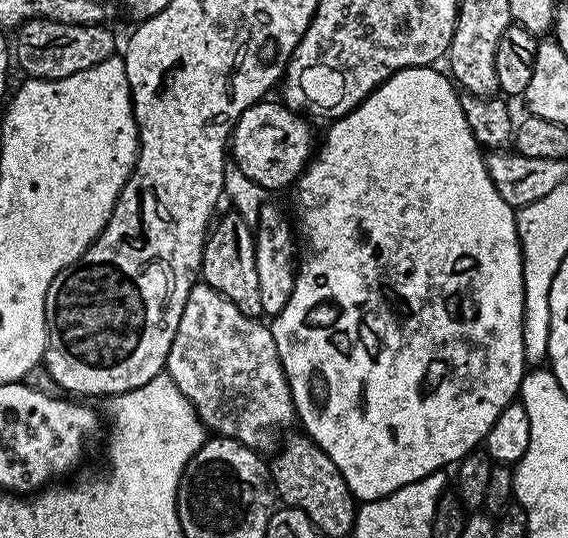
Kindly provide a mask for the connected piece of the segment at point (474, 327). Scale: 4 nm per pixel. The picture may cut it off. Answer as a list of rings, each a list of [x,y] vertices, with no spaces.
[[[421,67],[398,71],[390,79],[383,81],[361,105],[351,109],[344,117],[335,118],[329,124],[332,126],[329,127],[324,142],[321,145],[319,142],[314,156],[308,162],[308,168],[298,178],[298,186],[300,185],[300,194],[296,197],[297,203],[300,204],[300,229],[298,225],[298,233],[299,236],[300,233],[304,236],[304,245],[302,241],[302,252],[298,257],[294,291],[290,295],[290,303],[286,303],[286,307],[282,307],[279,315],[271,318],[270,321],[272,338],[278,347],[280,362],[292,392],[296,417],[298,421],[304,424],[302,426],[303,432],[311,437],[312,442],[317,447],[326,451],[326,455],[330,455],[330,459],[334,459],[334,467],[338,467],[338,471],[342,471],[342,479],[346,479],[346,487],[360,503],[388,497],[394,491],[398,491],[415,481],[421,481],[423,477],[431,473],[447,470],[447,465],[449,467],[455,466],[463,457],[467,457],[479,446],[476,445],[479,441],[481,444],[487,438],[490,427],[494,427],[494,419],[498,419],[501,411],[517,400],[520,384],[526,372],[524,359],[524,256],[520,250],[520,236],[516,230],[517,210],[508,205],[506,199],[502,199],[502,195],[498,195],[498,187],[494,187],[494,183],[486,171],[485,154],[482,152],[482,147],[474,139],[466,115],[462,115],[462,103],[460,102],[460,93],[457,86],[450,80],[447,72],[439,73],[438,70],[439,68],[436,67]]]

